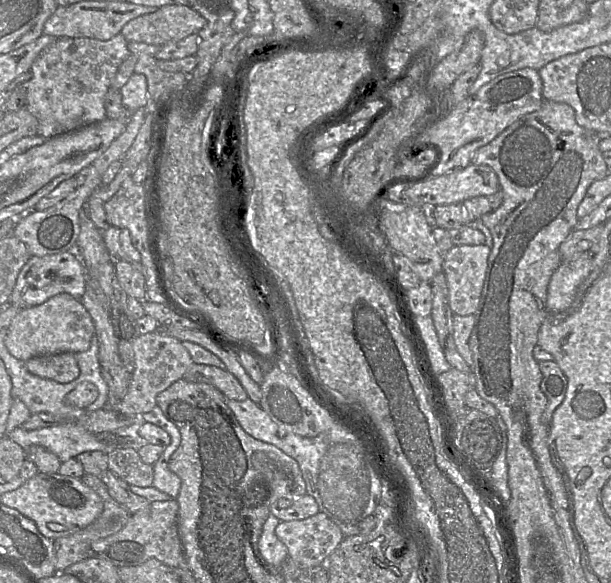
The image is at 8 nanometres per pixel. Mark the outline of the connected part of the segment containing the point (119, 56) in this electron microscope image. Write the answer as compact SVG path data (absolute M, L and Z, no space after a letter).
M121 33L109 40L62 37L48 45L32 63L32 78L18 86L26 93L26 108L38 120L38 135L50 139L106 119L105 95L129 53Z

